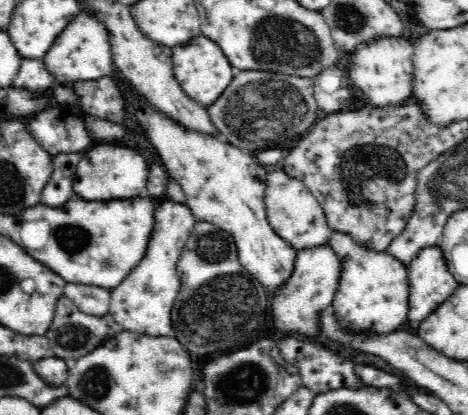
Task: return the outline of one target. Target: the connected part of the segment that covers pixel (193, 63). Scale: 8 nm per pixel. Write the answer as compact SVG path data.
M203 35L197 36L185 44L174 46L172 65L175 78L181 85L184 94L196 100L205 109L223 94L236 73L222 48L214 40L209 40Z

